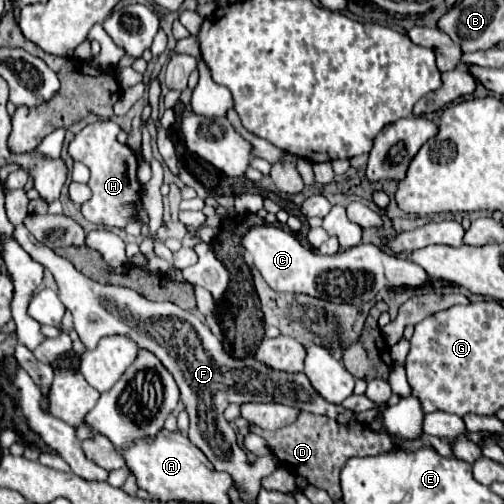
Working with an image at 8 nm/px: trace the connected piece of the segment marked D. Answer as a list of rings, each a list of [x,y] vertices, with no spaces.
[[[301,411],[299,419],[295,423],[291,423],[283,429],[277,429],[277,431],[265,431],[255,425],[249,425],[249,429],[267,441],[267,445],[271,447],[271,453],[277,457],[277,461],[281,465],[285,465],[295,477],[307,479],[309,485],[327,491],[333,501],[341,499],[339,473],[345,467],[347,459],[381,455],[381,453],[389,453],[393,449],[389,435],[373,433],[369,429],[369,425],[365,425],[365,423],[355,423],[353,427],[343,427],[343,425],[327,419],[325,415],[313,415],[307,411]]]

